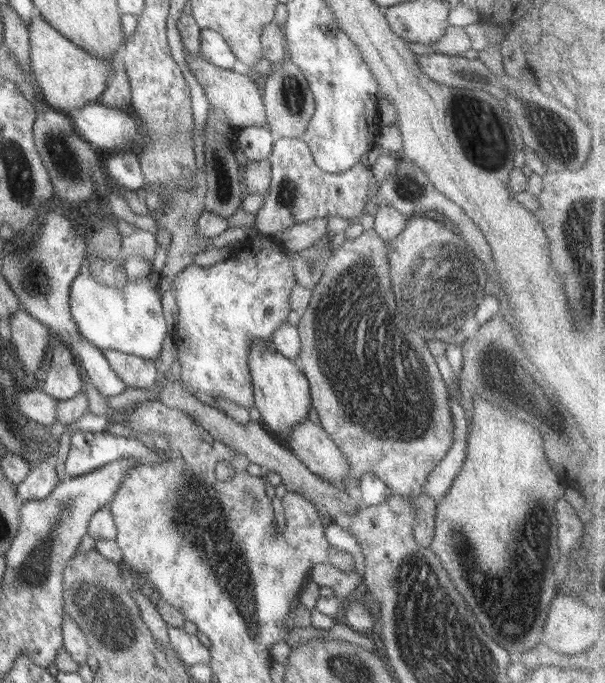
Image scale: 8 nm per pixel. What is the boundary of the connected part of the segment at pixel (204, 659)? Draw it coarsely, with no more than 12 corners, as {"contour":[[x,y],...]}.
{"contour":[[168,628],[170,648],[187,666],[210,664],[210,649],[184,629]]}

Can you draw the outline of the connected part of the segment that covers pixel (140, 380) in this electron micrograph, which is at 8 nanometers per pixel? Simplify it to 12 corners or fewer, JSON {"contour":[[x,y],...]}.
{"contour":[[114,350],[103,356],[126,386],[148,389],[158,380],[155,360]]}

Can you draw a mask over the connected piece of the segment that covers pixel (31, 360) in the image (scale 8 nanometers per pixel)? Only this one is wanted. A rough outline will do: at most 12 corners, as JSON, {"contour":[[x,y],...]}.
{"contour":[[24,308],[10,315],[11,342],[35,373],[53,345],[50,330]]}

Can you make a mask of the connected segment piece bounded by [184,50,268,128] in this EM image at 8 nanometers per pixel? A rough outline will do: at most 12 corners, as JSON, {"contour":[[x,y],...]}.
{"contour":[[184,54],[232,127],[268,127],[261,84]]}

